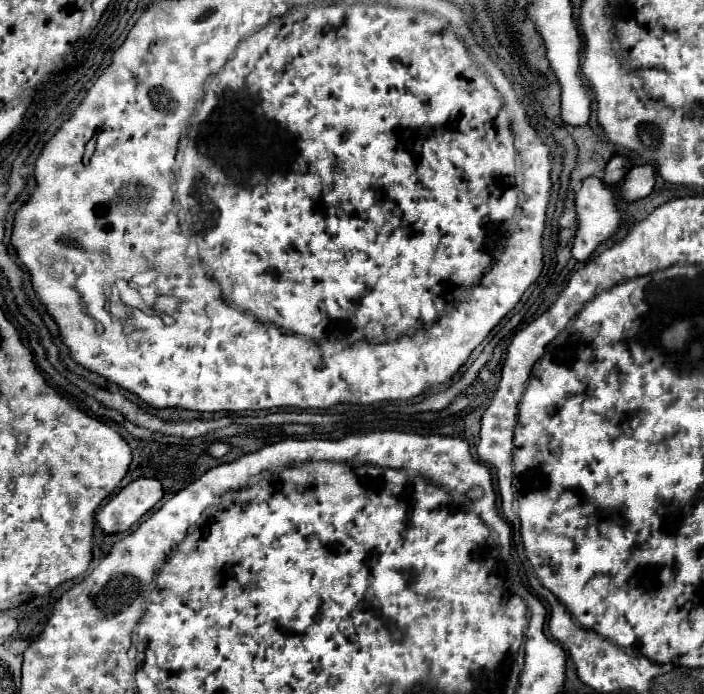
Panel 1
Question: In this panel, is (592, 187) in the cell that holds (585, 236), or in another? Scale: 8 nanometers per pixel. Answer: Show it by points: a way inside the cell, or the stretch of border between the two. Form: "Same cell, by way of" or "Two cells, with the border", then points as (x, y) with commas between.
Same cell, by way of (590, 228)

